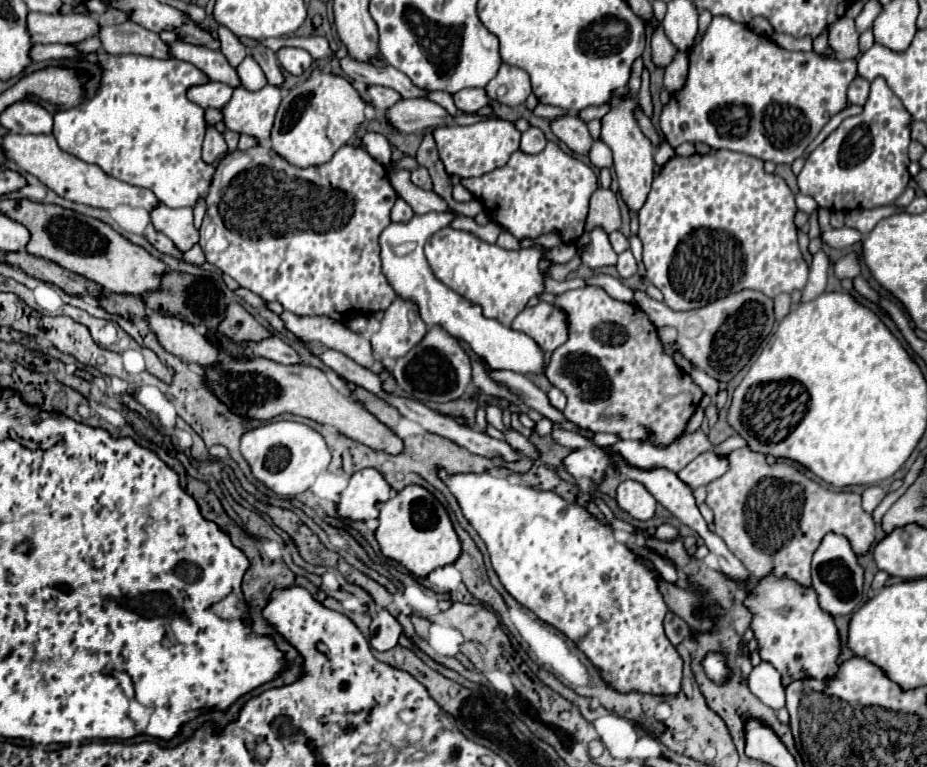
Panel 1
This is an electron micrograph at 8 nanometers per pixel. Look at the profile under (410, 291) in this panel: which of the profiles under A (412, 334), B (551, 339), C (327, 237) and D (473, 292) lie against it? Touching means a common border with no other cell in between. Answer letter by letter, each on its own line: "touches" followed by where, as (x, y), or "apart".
A: touches (417, 308)
B: touches (529, 336)
C: touches (381, 262)
D: touches (465, 298)

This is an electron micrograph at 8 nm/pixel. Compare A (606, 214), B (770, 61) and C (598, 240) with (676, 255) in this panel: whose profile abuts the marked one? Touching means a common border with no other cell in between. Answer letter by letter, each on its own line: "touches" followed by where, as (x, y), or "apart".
A: apart
B: touches (740, 152)
C: apart

